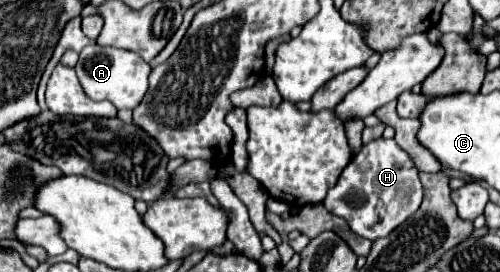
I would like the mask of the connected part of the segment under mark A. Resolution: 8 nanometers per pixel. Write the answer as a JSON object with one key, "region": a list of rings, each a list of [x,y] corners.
{"region":[[[90,44],[80,50],[78,58],[78,80],[92,100],[110,100],[118,110],[122,108],[136,108],[146,90],[148,90],[148,76],[150,76],[150,64],[144,62],[138,54],[122,50],[122,48],[108,48]]]}

